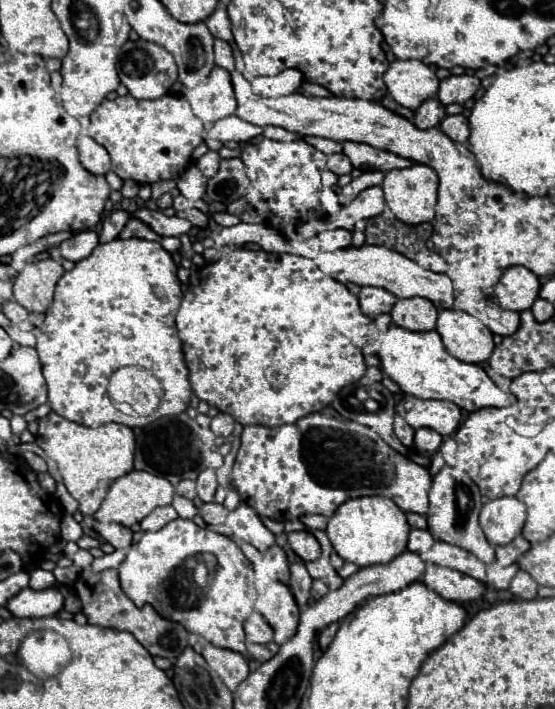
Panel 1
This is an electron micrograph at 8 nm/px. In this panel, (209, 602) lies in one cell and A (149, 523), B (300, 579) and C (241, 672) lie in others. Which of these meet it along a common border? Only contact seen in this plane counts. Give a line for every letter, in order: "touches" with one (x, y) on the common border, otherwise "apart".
A: touches (162, 526)
B: apart
C: touches (226, 648)

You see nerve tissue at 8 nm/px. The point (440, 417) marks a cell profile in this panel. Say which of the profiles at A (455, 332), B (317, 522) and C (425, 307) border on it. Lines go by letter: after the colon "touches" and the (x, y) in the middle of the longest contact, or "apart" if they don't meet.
A: apart
B: apart
C: apart

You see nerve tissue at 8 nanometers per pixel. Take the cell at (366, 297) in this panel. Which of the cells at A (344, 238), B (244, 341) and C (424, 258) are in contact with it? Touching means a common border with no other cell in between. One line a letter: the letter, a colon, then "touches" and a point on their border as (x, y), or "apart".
A: apart
B: touches (362, 310)
C: apart

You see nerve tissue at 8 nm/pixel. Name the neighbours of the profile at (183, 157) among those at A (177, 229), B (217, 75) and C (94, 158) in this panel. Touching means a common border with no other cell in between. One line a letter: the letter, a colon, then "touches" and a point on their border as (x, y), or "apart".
A: apart
B: touches (193, 111)
C: touches (101, 146)

